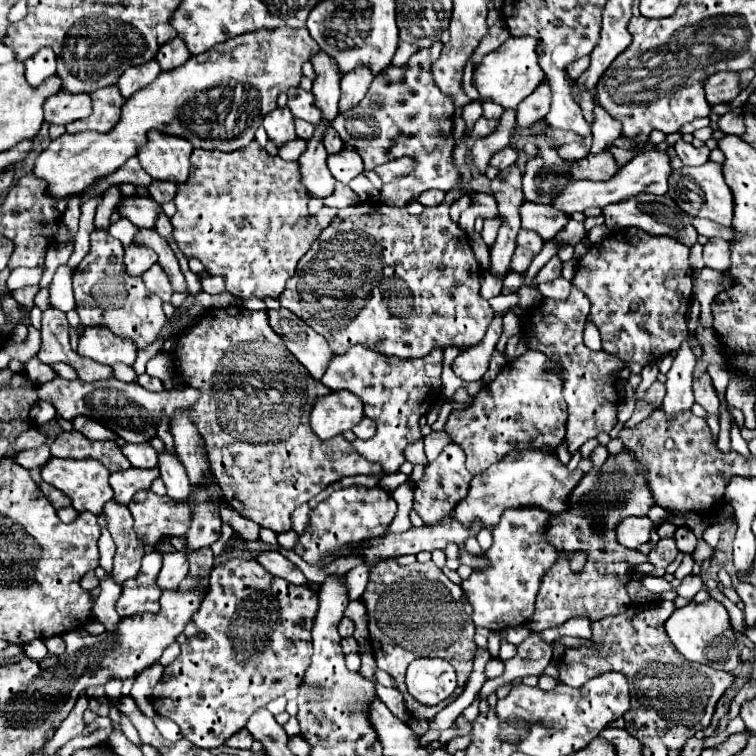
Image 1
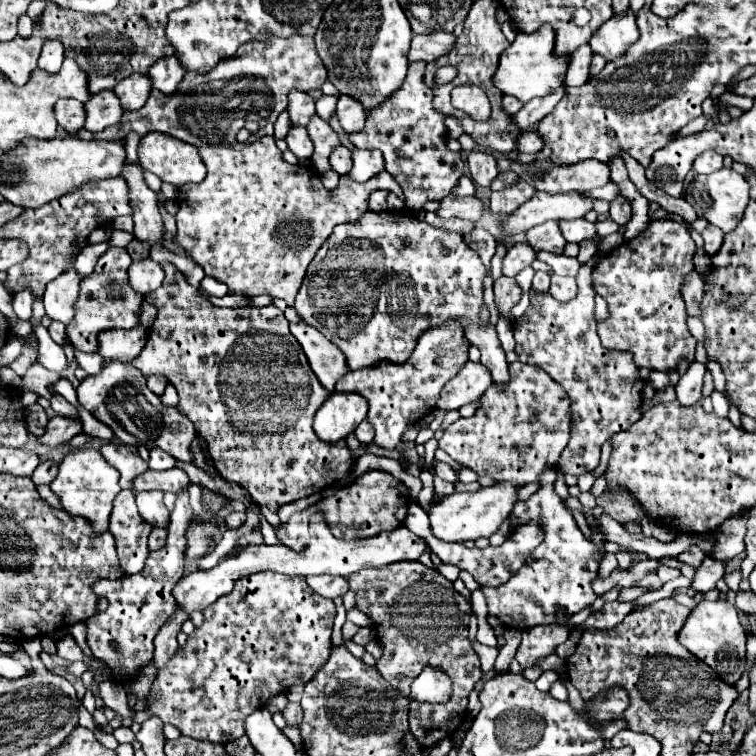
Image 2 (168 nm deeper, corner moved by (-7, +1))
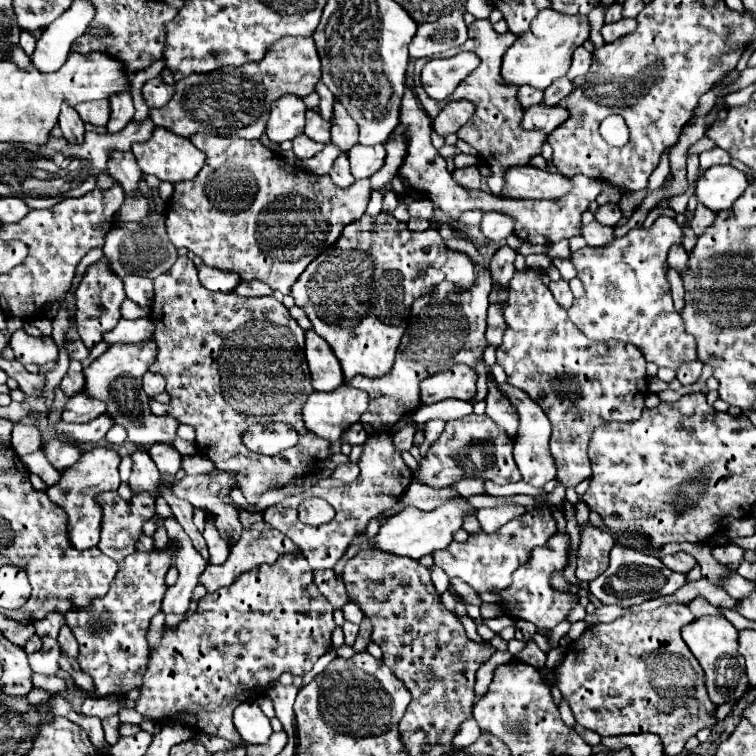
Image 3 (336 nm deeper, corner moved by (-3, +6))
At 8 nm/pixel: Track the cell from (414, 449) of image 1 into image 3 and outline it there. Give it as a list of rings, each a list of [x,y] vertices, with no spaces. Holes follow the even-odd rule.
[[[466,478],[454,484],[454,488],[462,494],[462,496],[472,496],[472,494],[486,494],[484,482],[478,478]]]

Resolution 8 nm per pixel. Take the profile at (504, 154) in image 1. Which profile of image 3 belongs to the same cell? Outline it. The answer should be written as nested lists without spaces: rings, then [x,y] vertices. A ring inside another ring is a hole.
[[[534,104],[526,110],[522,126],[526,130],[544,130],[546,134],[550,134],[552,130],[556,130],[562,122],[566,122],[570,116],[570,112],[566,112],[566,108],[562,106],[544,106],[544,104]]]

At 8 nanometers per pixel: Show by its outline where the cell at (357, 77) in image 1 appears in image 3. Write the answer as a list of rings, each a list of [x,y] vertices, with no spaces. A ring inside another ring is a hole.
[[[334,104],[334,114],[332,114],[332,138],[330,144],[334,144],[342,154],[348,154],[348,150],[358,144],[358,126],[346,112],[342,104]]]

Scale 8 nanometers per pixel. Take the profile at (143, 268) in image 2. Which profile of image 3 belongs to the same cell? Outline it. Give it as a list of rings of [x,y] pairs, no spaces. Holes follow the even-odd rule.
[[[126,276],[124,290],[126,290],[126,298],[130,298],[132,302],[136,302],[142,308],[150,308],[150,304],[154,302],[154,290],[152,290],[152,282],[148,278]]]

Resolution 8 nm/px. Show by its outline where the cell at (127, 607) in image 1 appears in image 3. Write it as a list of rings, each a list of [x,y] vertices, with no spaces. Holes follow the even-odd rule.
[[[172,548],[164,552],[152,550],[150,554],[134,552],[134,556],[126,556],[126,560],[118,564],[118,576],[114,576],[106,596],[94,600],[90,608],[82,608],[82,612],[66,612],[66,624],[74,632],[80,646],[78,666],[94,682],[94,692],[78,688],[82,696],[126,696],[130,690],[142,686],[142,676],[148,662],[146,630],[152,616],[160,612],[162,598],[168,590],[164,578],[170,566]]]

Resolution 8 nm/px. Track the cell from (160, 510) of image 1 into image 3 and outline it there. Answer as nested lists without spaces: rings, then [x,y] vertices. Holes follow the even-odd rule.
[[[146,450],[132,452],[132,476],[130,476],[130,488],[134,492],[156,492],[158,490],[158,478],[160,472],[156,464],[150,460]]]

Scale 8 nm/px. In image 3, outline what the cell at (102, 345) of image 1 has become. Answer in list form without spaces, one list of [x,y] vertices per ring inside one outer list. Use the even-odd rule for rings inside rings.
[[[150,316],[138,318],[138,320],[124,320],[120,318],[116,328],[106,332],[104,340],[108,344],[118,344],[118,342],[140,342],[140,340],[148,340],[154,334],[154,322],[150,320]]]

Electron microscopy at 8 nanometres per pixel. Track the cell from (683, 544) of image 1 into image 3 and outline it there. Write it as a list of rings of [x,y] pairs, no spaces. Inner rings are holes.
[[[676,552],[676,554],[668,554],[660,558],[662,564],[666,564],[666,568],[674,570],[674,572],[690,572],[696,566],[694,556],[686,554],[686,552]]]

